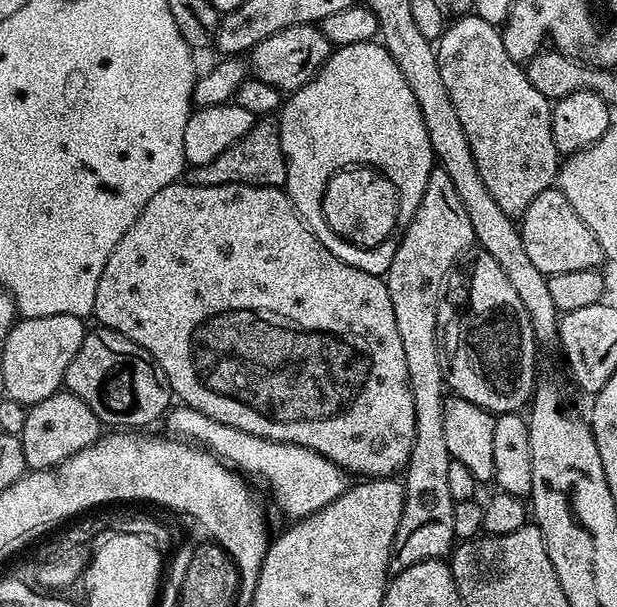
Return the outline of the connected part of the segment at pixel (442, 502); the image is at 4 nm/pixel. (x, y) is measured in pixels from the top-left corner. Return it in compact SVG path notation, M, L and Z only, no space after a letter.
M437 165L428 177L428 185L424 185L424 197L420 197L420 205L416 205L416 213L412 221L404 225L406 231L398 239L398 248L392 257L392 265L386 270L385 280L388 297L392 297L392 310L396 313L396 326L400 332L400 342L404 348L404 361L408 364L408 381L412 389L412 399L416 405L416 441L412 447L410 460L404 468L404 509L400 513L400 525L396 525L396 537L392 541L390 554L391 572L397 573L412 565L420 565L420 561L442 559L451 554L456 540L452 529L452 513L454 498L448 489L448 465L451 463L448 445L444 438L444 405L448 398L446 386L446 369L442 358L440 336L438 334L438 306L446 290L446 281L450 278L459 259L475 246L476 240L472 233L472 221L468 221L468 212L452 185L452 180L444 169Z

